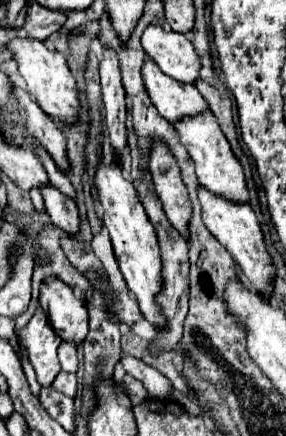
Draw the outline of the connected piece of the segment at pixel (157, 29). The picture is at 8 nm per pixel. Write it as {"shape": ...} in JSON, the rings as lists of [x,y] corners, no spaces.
{"shape":[[[147,26],[141,44],[157,66],[179,82],[193,84],[199,76],[199,56],[185,34],[165,30],[163,26]]]}

